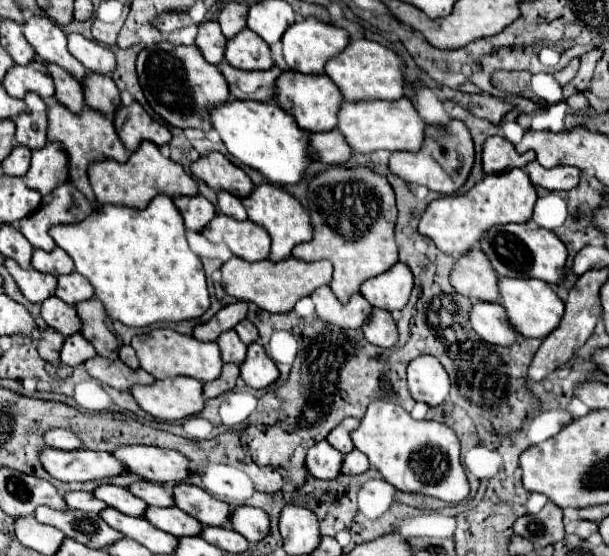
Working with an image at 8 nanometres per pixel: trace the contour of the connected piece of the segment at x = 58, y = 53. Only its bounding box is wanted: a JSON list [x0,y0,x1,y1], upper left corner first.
[23,16,91,82]

